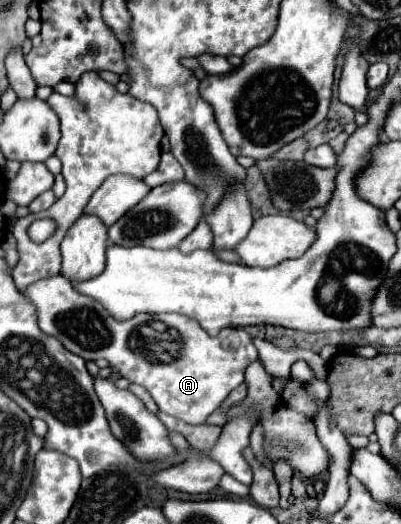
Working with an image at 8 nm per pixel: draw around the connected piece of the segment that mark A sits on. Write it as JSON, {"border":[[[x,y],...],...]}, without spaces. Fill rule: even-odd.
{"border":[[[63,275],[41,279],[21,293],[35,305],[43,333],[57,337],[85,361],[107,359],[125,379],[143,385],[163,413],[189,425],[205,423],[227,395],[243,383],[247,365],[257,361],[253,337],[245,329],[227,327],[217,337],[211,337],[195,319],[175,313],[143,313],[127,321],[115,321],[95,299],[75,293]]]}

